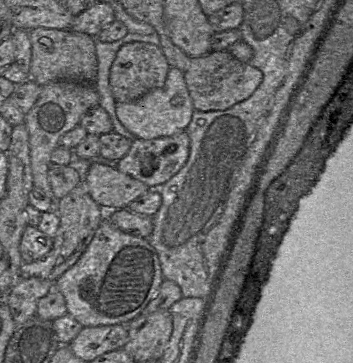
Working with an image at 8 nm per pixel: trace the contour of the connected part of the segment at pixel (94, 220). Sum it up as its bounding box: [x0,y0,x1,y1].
[20,182,107,282]

